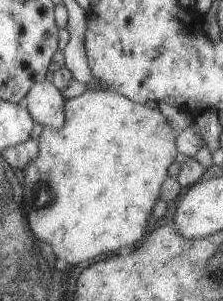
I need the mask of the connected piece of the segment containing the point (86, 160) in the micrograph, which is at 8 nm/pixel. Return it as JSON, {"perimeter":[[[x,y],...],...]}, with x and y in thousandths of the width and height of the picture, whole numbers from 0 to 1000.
{"perimeter":[[[386,296],[372,312],[300,336],[296,369],[300,409],[278,429],[256,432],[224,419],[193,419],[188,442],[170,458],[175,518],[103,568],[108,668],[121,724],[135,728],[135,748],[143,748],[152,774],[179,794],[215,801],[251,827],[251,841],[278,860],[296,860],[305,874],[377,874],[377,867],[404,867],[404,860],[448,854],[466,841],[511,841],[529,827],[601,821],[646,787],[673,714],[682,714],[709,661],[726,658],[731,615],[758,591],[753,561],[780,542],[780,528],[798,522],[798,442],[785,439],[785,422],[767,412],[767,402],[735,389],[682,342],[605,339],[578,322],[493,299]]]}

